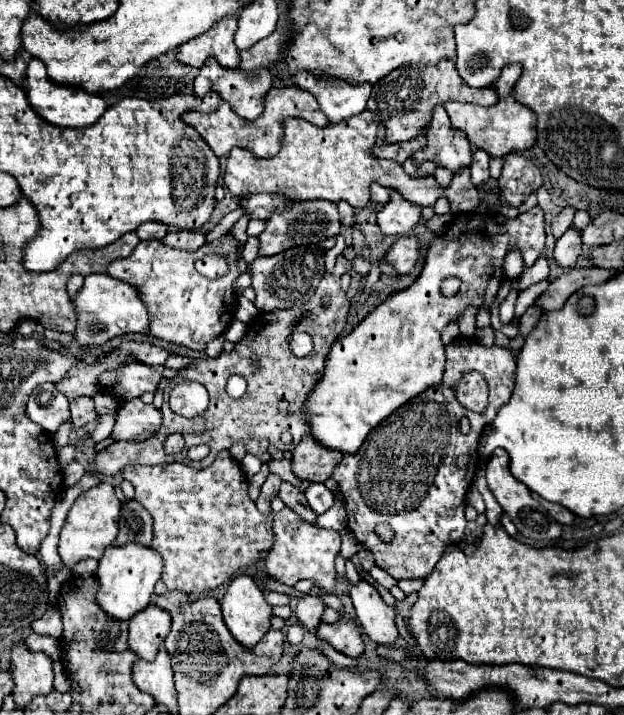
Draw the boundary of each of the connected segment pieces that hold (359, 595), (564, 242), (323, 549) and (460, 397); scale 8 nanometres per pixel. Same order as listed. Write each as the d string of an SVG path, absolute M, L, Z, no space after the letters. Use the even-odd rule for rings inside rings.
M365 581L357 585L349 585L349 595L353 599L357 619L363 625L367 637L377 645L393 645L399 637L397 623L395 623L395 607L387 605L379 591Z
M571 227L563 237L557 239L553 259L559 267L575 267L577 257L581 255L581 243L579 243L579 231Z
M285 507L283 511L275 513L273 533L275 533L275 543L265 557L265 567L273 579L289 587L293 587L301 579L311 579L317 587L331 593L335 591L337 587L335 557L339 555L339 547L341 547L341 537L337 531L313 527L311 523L305 523L293 509Z
M477 371L466 372L454 387L457 401L477 413L485 413L487 409L489 389L487 382Z

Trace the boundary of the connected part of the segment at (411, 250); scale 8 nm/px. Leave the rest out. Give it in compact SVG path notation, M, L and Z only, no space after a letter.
M409 235L409 237L401 237L399 241L395 241L391 245L391 249L387 251L387 261L401 273L409 273L417 259L419 259L419 251L421 251L421 245L419 245L419 239L415 235Z

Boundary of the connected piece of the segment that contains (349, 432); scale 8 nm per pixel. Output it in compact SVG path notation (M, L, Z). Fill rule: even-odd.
M539 205L517 219L507 219L505 225L499 225L495 215L453 217L451 227L435 237L417 281L409 289L391 295L349 335L331 345L323 375L303 405L305 421L311 429L309 435L331 451L353 455L359 451L369 431L395 409L423 393L427 387L441 385L445 373L445 345L441 341L441 331L469 305L491 309L497 289L505 281L503 259L513 247L521 251L525 267L531 267L543 245L545 223ZM447 277L461 279L461 289L453 297L441 295L441 283Z

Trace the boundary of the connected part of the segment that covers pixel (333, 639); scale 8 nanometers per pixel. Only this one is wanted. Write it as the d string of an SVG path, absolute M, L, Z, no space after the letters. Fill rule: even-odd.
M341 613L337 623L321 623L317 629L317 639L327 641L331 647L347 657L359 657L365 651L359 627L347 613Z

